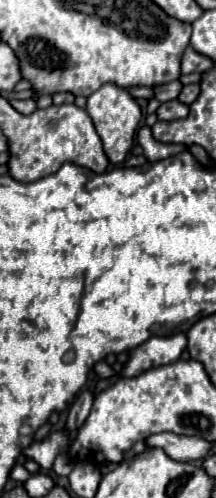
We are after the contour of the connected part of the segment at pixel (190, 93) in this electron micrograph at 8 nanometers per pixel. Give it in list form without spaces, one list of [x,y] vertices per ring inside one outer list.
[[[196,83],[184,85],[184,87],[182,87],[182,91],[180,91],[180,95],[178,95],[178,101],[180,101],[180,103],[190,105],[190,103],[192,103],[192,101],[198,97],[198,93],[200,93],[200,87],[198,87]]]

